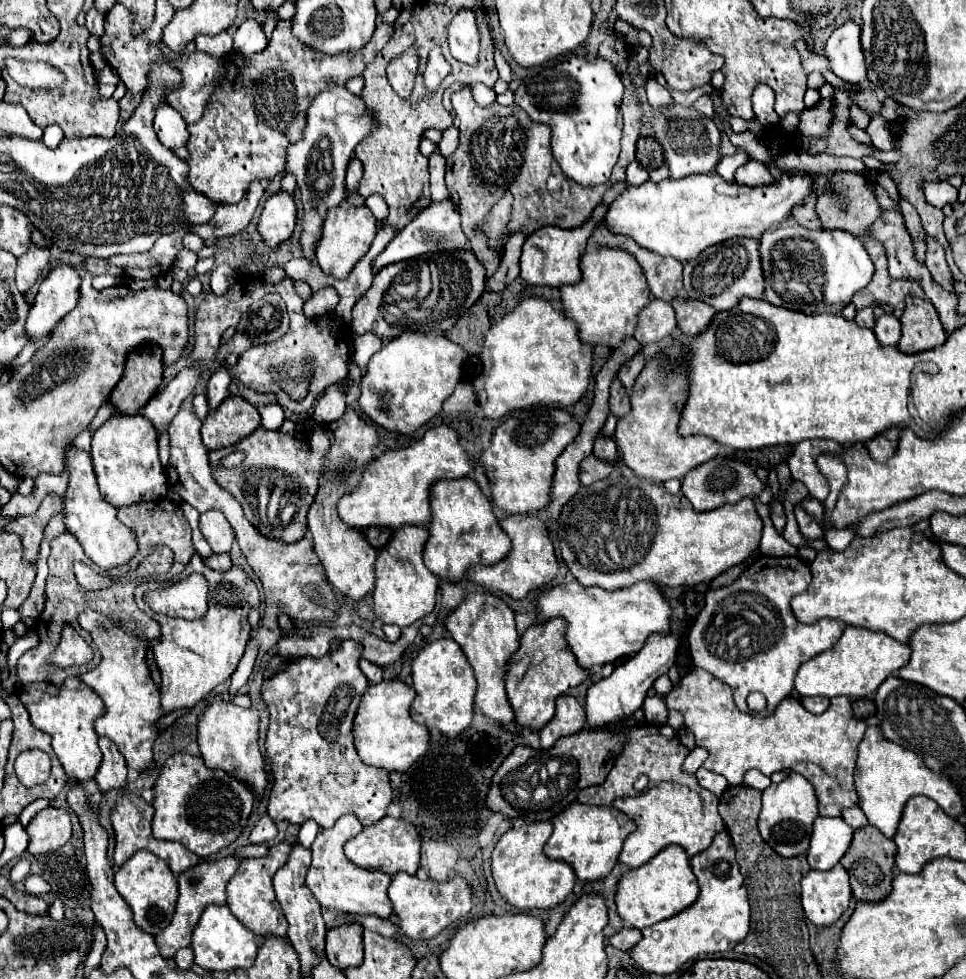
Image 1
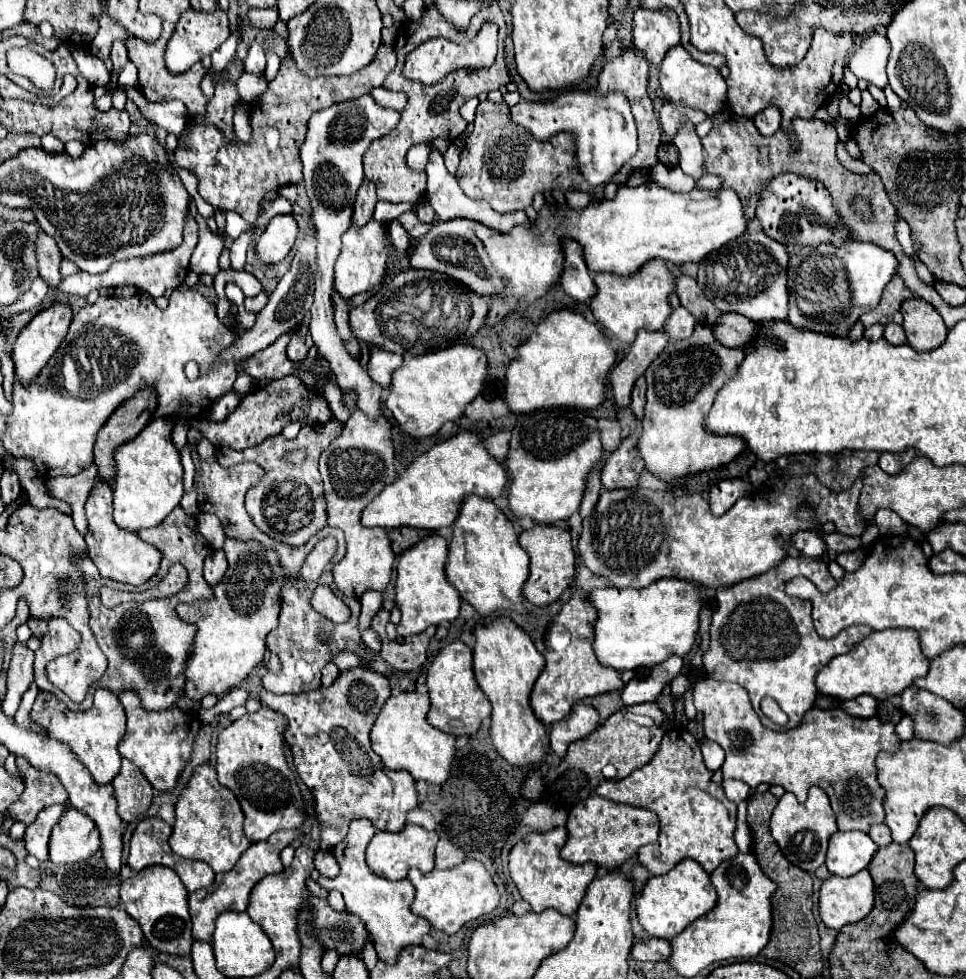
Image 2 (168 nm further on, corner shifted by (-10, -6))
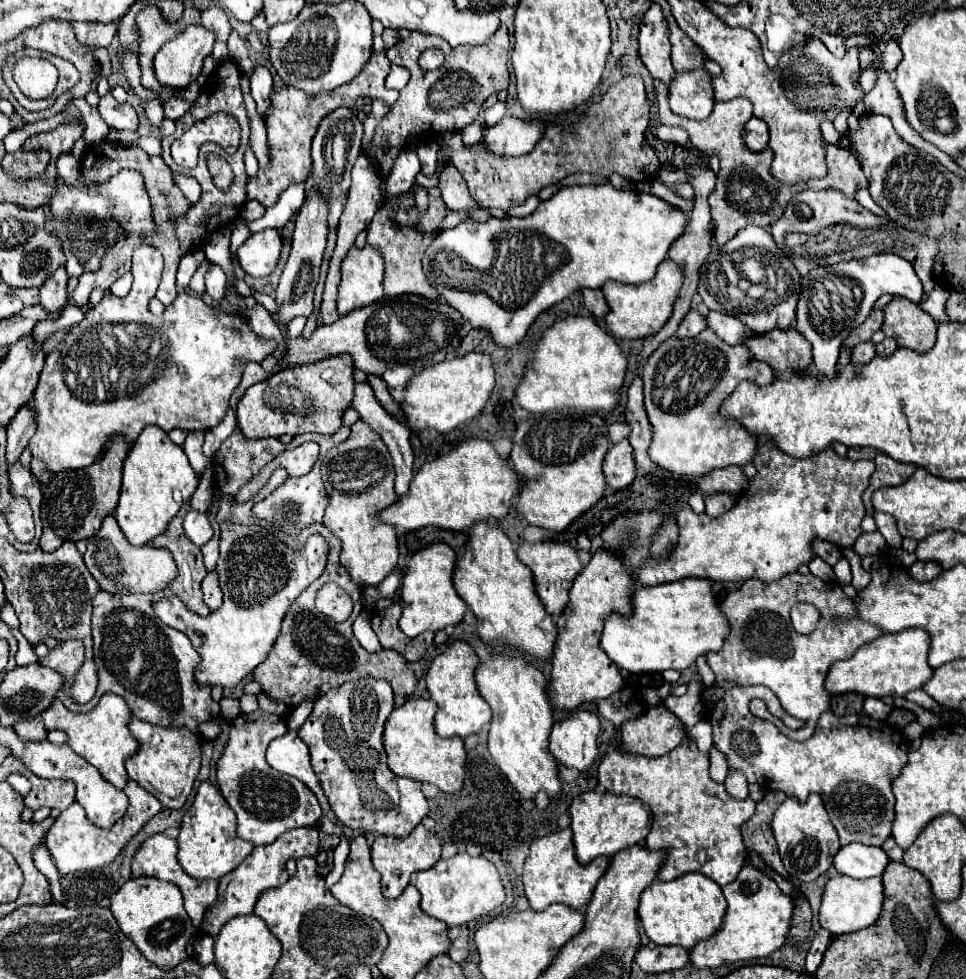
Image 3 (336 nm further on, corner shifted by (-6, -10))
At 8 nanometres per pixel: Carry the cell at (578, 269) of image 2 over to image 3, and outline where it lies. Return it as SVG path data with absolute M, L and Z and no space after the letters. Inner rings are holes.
M581 288L581 296L583 296L583 304L589 312L593 312L595 316L603 318L607 312L607 302L605 296L601 294L601 290L591 290L591 288Z

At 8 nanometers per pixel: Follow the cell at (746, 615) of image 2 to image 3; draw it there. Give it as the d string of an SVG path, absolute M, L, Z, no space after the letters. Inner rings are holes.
M797 572L787 574L785 578L765 584L759 580L747 580L739 590L727 594L727 598L719 604L721 612L729 620L729 634L725 644L719 652L707 654L707 664L715 674L717 688L733 688L733 686L755 686L763 684L775 692L783 710L797 720L803 720L805 726L801 730L787 730L777 718L773 718L763 700L751 700L751 712L761 720L771 720L787 738L791 740L807 740L815 732L815 724L829 708L829 692L823 688L827 670L831 662L843 660L855 654L859 646L879 638L883 632L881 628L859 622L847 620L849 614L855 614L855 606L851 598L839 588L839 584L831 584L821 580L813 574L801 576ZM799 602L807 602L817 606L821 618L811 634L799 634L793 630L789 622L789 606ZM833 616L841 616L837 626L831 624Z

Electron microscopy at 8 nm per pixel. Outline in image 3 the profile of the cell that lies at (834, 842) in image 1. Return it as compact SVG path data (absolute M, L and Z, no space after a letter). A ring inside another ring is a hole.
M857 842L841 846L833 858L835 870L839 874L851 876L851 878L881 876L887 862L889 862L889 858L881 848L865 846L865 844L857 844Z

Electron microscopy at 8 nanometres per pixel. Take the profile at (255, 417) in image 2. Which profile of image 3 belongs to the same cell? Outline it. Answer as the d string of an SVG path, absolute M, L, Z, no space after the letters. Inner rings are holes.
M335 356L325 358L319 362L287 368L281 372L275 372L273 376L265 378L263 382L253 384L243 398L237 404L237 424L245 438L279 438L283 434L299 436L305 432L317 432L317 434L335 434L341 428L341 414L349 408L353 400L353 362L349 356Z

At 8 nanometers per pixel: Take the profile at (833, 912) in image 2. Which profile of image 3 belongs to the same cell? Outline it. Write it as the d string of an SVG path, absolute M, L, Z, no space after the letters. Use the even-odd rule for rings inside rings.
M835 876L825 884L823 902L819 910L819 924L829 930L833 936L857 932L867 926L871 926L881 912L883 906L883 884L881 878L867 878L867 880L855 880L849 876Z

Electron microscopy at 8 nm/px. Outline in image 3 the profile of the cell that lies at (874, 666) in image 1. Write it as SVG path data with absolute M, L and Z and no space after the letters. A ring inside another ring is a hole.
M923 630L883 634L877 640L863 644L851 658L833 662L825 678L825 688L831 694L857 692L871 698L905 696L907 692L921 688L933 676L933 668L927 664L929 642L929 634Z

